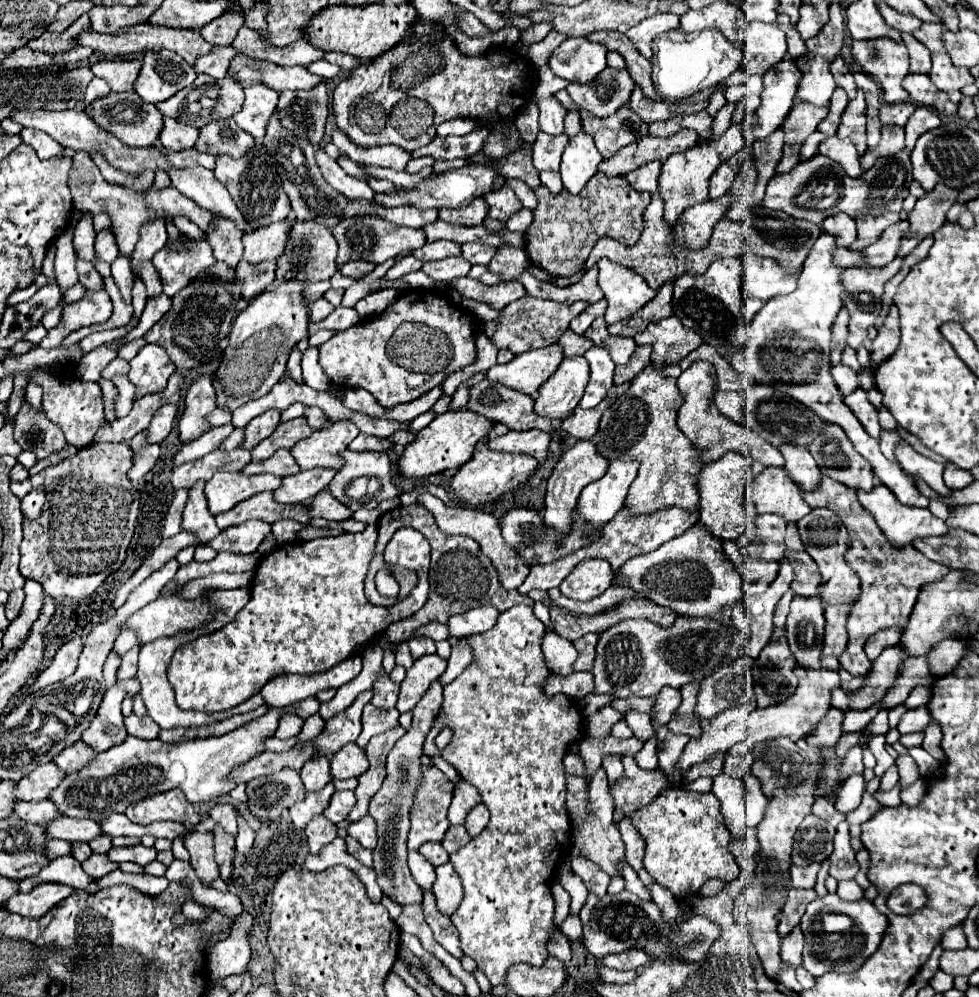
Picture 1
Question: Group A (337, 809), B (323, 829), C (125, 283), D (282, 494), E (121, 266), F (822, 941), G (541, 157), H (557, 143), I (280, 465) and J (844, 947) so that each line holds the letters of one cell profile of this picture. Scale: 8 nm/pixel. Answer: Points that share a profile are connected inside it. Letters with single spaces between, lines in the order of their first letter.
A
B
C E
D
F J
G H
I

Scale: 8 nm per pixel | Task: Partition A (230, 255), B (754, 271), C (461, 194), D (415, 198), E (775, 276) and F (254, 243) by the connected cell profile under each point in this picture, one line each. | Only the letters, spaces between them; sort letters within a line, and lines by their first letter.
A
B E
C D
F

